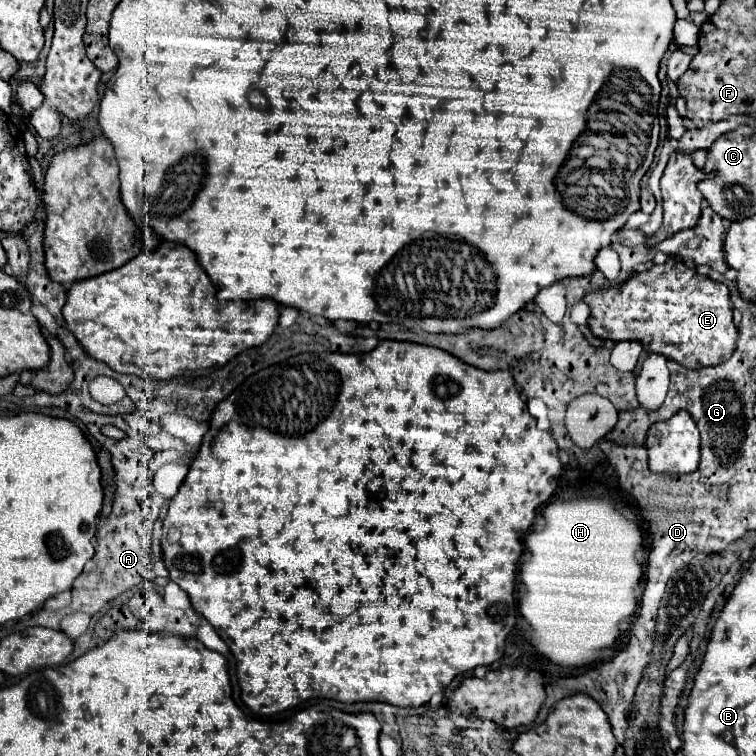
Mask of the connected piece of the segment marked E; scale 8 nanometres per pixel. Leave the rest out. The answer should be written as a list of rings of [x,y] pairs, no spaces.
[[[671,257],[663,265],[653,265],[649,271],[631,275],[625,283],[609,289],[597,289],[583,297],[589,305],[589,329],[599,339],[619,341],[639,341],[647,353],[659,353],[687,369],[713,367],[727,361],[735,351],[737,329],[733,325],[733,305],[729,299],[729,289],[723,283],[711,281],[689,269],[679,259]]]

